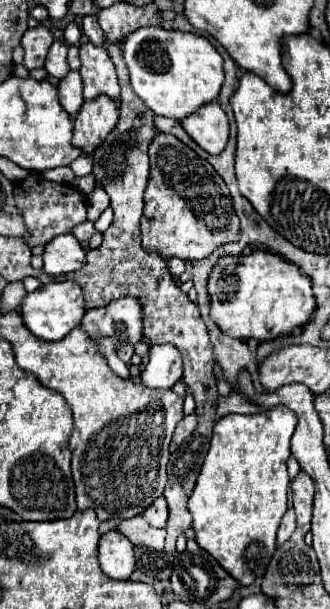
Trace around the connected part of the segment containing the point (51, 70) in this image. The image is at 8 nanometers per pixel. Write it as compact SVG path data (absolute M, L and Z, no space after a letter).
M55 40L51 44L47 60L45 60L45 70L47 70L47 74L55 76L57 80L61 80L69 72L69 66L67 66L67 44L63 40Z

